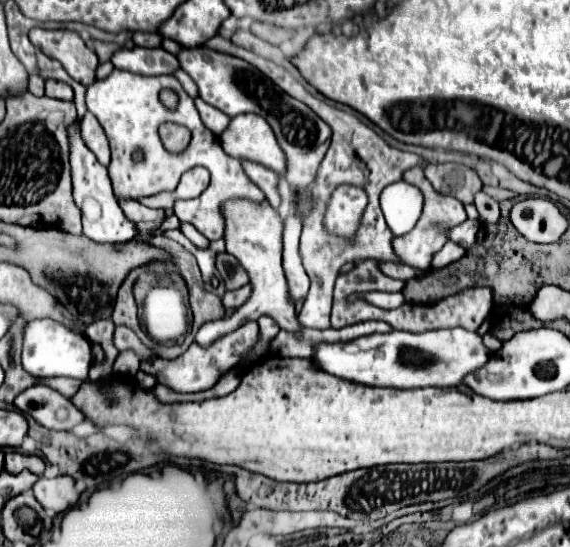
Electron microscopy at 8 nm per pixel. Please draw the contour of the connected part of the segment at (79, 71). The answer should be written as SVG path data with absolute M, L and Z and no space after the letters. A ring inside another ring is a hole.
M33 27L29 31L29 39L47 57L61 61L65 71L76 81L86 87L96 81L95 71L99 65L98 57L91 49L83 49L81 53L75 49L75 43L83 43L83 39L75 31L63 31L63 29L51 31L51 29ZM85 59L89 59L87 67L85 67L87 63Z

